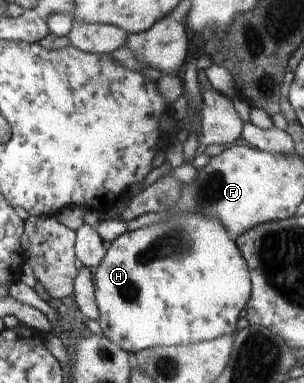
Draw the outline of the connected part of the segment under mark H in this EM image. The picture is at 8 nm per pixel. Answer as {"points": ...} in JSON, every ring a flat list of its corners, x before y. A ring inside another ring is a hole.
{"points":[[177,214,164,220,162,223,154,224,139,230,127,231,111,242,111,247,106,250,101,264,93,270,94,297,98,308,98,319,103,336,107,337,113,344,121,350,132,352,144,351,148,348,158,346,187,346,190,344,212,341,223,335,233,336,240,319,239,314,249,302,252,295,252,284,249,278,249,269,237,250,237,245,222,224,210,216,199,216,196,214]]}

